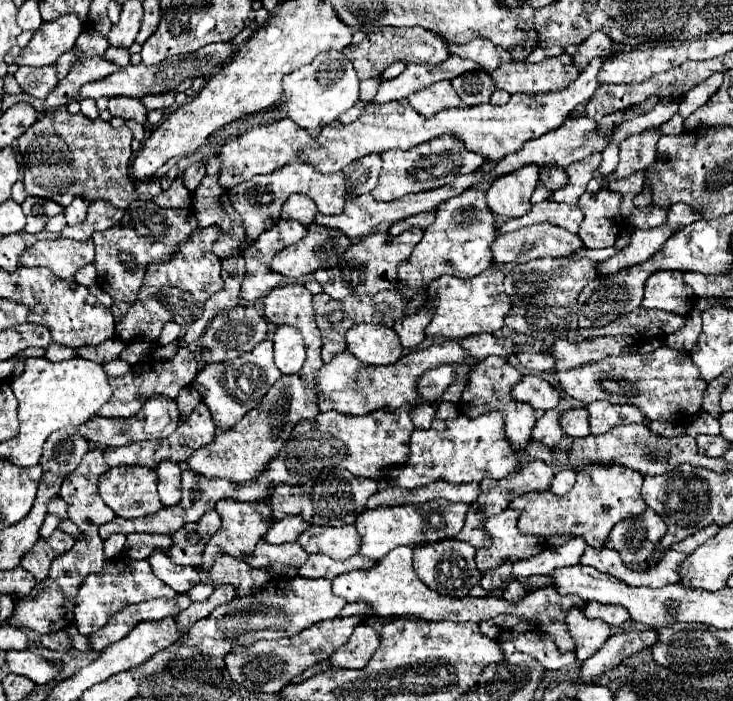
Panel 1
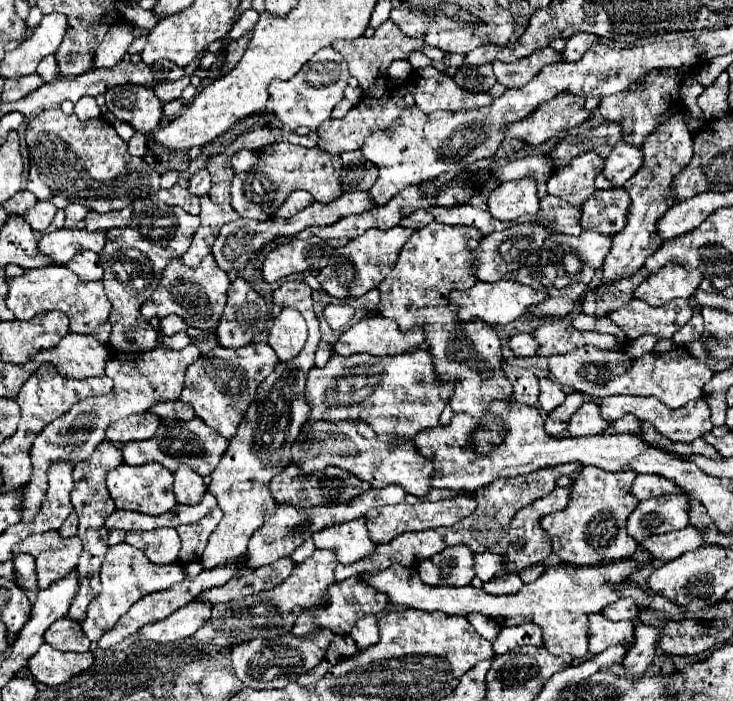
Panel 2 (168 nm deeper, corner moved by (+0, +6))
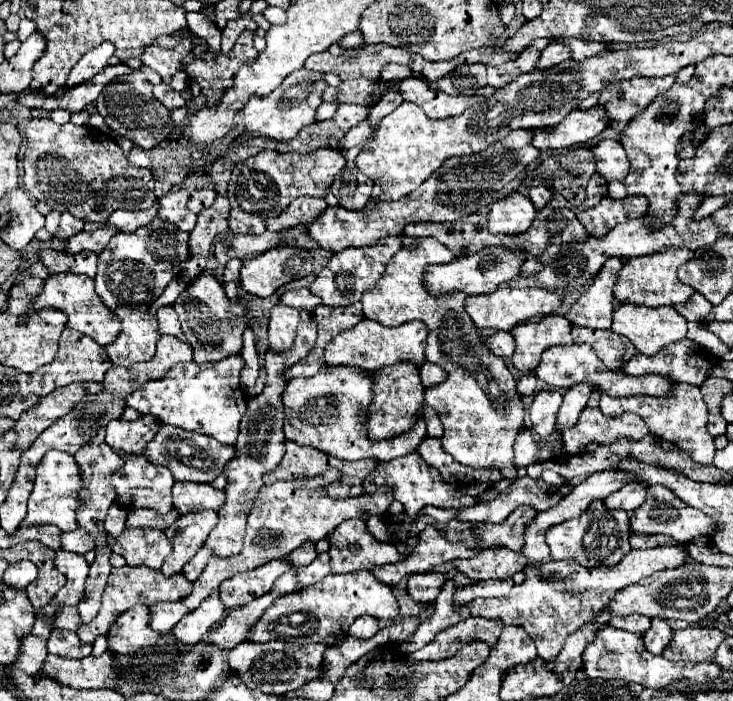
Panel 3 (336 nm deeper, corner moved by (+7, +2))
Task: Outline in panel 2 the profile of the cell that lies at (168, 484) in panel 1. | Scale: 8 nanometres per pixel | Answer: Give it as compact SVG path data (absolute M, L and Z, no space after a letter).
M180 466L174 472L174 494L180 504L194 506L202 500L202 494L206 494L208 488L200 474L196 474L190 466Z

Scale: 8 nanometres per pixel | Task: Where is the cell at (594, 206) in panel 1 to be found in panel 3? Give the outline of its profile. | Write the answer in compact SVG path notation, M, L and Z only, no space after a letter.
M605 196L603 202L577 214L577 218L591 236L599 238L599 236L607 234L607 230L611 230L613 226L627 222L627 218L639 218L645 212L647 212L645 198L627 196L623 200L613 200L613 198Z

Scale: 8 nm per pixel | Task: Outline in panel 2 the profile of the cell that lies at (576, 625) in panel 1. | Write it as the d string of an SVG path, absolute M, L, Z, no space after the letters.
M590 614L590 652L600 654L610 646L632 646L634 644L634 624L632 622L612 622L602 614Z

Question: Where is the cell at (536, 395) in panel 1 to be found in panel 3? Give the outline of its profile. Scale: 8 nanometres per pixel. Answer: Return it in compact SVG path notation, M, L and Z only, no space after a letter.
M541 390L535 394L531 404L531 428L541 438L553 434L557 410L561 406L561 394L557 390Z

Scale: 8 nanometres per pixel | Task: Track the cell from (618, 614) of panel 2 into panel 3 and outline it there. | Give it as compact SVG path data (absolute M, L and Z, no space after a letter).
M637 614L613 616L609 622L609 626L613 626L613 628L621 628L621 630L635 632L635 634L643 634L649 628L649 624L651 624L651 620L647 616L637 616Z

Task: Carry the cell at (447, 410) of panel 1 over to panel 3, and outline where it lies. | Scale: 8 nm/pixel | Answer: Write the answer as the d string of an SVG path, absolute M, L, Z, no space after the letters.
M427 236L427 238L419 238L415 246L403 246L387 264L383 276L379 278L379 282L367 290L367 294L363 294L361 302L363 302L363 314L369 320L375 320L383 326L401 326L405 322L411 320L421 320L425 322L425 326L429 328L427 334L427 348L425 348L425 360L431 364L441 366L447 372L447 378L441 384L429 386L425 388L425 406L433 408L435 414L439 418L435 418L433 410L425 408L425 420L427 420L427 434L429 436L443 436L443 450L447 454L451 454L457 462L465 464L465 466L499 466L503 470L505 478L515 478L517 470L515 466L511 466L513 462L513 440L515 440L515 430L519 426L525 424L525 414L523 414L523 400L519 398L517 390L515 390L515 378L511 376L511 372L507 370L503 358L495 356L483 342L483 336L477 332L477 328L473 326L471 318L467 318L467 312L463 310L463 300L467 298L463 292L451 292L451 294L441 294L441 296L433 296L423 278L425 278L425 268L429 264L447 264L451 260L455 260L457 256L447 250L447 246L443 246L441 242L437 242L435 238Z

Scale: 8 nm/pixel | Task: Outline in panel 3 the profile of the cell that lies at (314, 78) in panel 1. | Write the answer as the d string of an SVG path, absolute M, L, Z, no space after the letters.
M307 68L291 72L279 88L275 88L269 96L253 96L243 110L243 124L251 134L267 136L273 140L291 140L303 126L315 124L317 108L323 104L323 92L327 90L327 82L321 72L311 72Z

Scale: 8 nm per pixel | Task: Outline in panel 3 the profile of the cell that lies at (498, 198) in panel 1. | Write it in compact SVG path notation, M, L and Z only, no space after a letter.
M513 192L513 194L497 200L495 204L491 204L491 212L487 214L489 230L493 234L525 232L531 226L535 212L537 210L527 196Z

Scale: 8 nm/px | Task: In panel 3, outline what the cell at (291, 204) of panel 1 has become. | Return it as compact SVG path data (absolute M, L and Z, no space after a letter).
M299 196L295 198L287 210L283 210L279 216L267 220L267 228L273 232L293 228L299 224L309 224L313 222L323 210L327 208L323 198L311 198L311 196Z

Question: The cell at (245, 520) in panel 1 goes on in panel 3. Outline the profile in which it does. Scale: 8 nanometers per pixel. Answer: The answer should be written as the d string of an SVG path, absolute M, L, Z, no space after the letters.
M301 310L299 314L299 328L297 328L297 338L295 346L283 354L275 354L269 350L265 354L265 370L267 370L267 386L263 388L261 394L253 396L247 402L247 412L241 418L241 428L239 428L239 438L235 442L235 456L225 464L223 474L227 476L227 484L223 488L225 492L225 504L219 508L219 524L211 530L205 546L221 558L239 554L243 548L243 538L245 538L245 524L249 510L263 486L263 474L275 470L279 462L283 460L285 454L285 438L283 438L283 422L285 422L285 406L283 406L283 390L287 386L285 372L291 368L295 362L305 358L311 348L315 346L317 340L317 322L311 312Z

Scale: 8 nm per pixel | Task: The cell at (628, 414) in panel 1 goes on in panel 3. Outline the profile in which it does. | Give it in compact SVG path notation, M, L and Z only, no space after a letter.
M675 384L673 398L655 398L655 396L627 396L627 398L617 396L617 398L613 398L613 396L603 394L601 402L599 402L599 408L605 416L619 416L619 414L625 414L625 412L633 412L647 422L653 436L675 444L677 448L687 452L699 464L711 464L713 462L715 444L713 444L713 438L707 434L707 428L705 428L707 406L701 398L699 386Z

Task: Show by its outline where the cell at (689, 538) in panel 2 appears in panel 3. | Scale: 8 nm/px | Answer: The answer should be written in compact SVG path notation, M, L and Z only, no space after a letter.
M631 534L629 538L633 548L657 548L657 546L679 546L677 540L667 538L667 536L639 536L639 534Z

